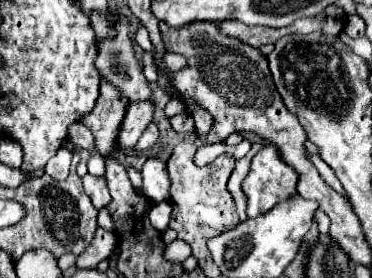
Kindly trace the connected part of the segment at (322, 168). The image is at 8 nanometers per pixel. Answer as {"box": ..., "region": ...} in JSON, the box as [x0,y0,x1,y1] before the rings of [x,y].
{"box":[307,152,348,200],"region":[[[307,152],[309,160],[316,167],[317,171],[324,179],[324,181],[332,187],[335,191],[340,193],[346,200],[348,200],[347,194],[343,189],[340,181],[336,177],[334,171],[321,159],[319,154],[311,155]]]}

